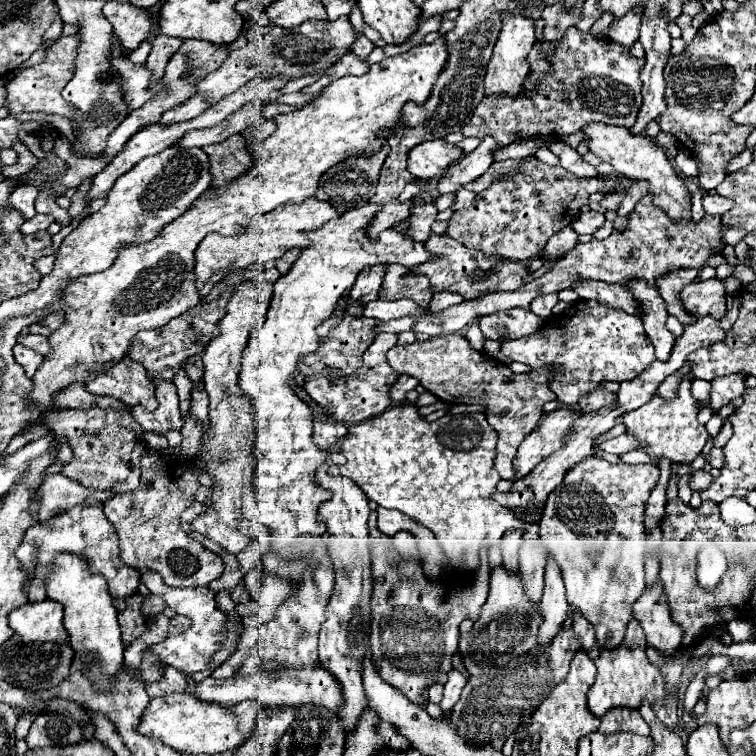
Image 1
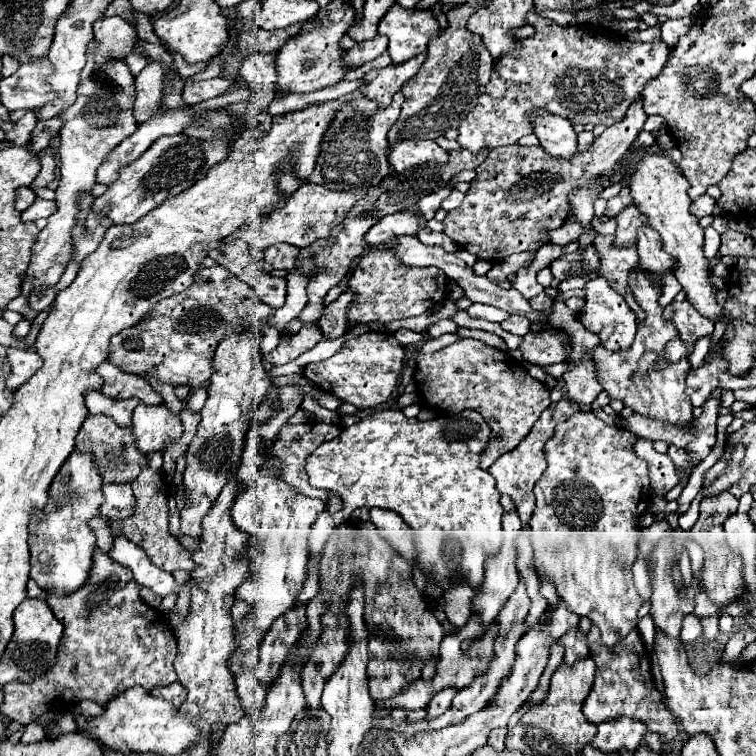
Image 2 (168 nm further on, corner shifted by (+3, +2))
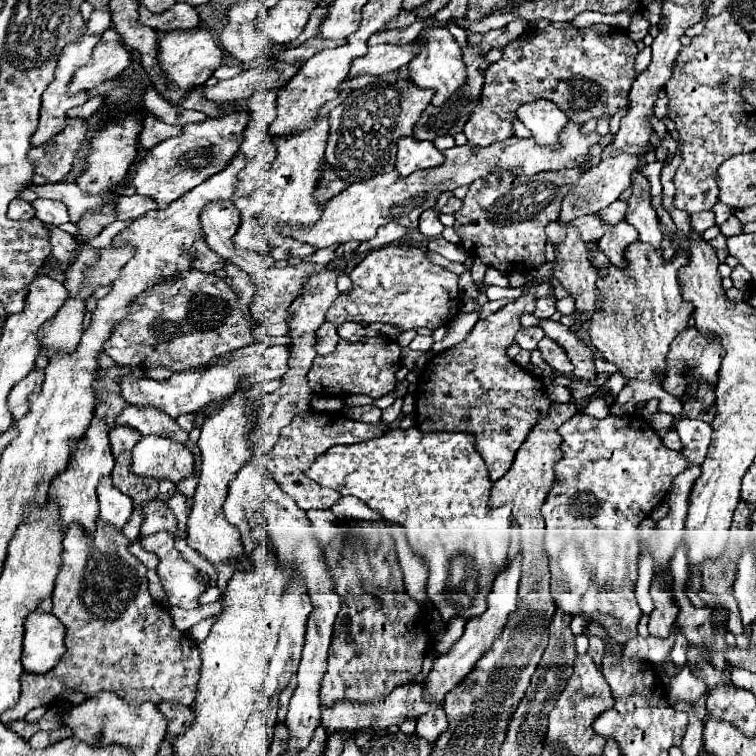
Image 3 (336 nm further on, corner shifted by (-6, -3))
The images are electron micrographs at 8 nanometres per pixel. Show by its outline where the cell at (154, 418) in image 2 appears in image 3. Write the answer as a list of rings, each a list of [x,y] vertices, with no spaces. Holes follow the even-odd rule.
[[[148,435],[132,451],[132,473],[138,477],[168,479],[178,483],[194,471],[190,449],[170,437]]]

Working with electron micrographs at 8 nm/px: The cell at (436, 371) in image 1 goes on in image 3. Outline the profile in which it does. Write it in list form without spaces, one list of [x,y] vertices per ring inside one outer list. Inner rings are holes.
[[[530,293],[520,295],[516,303],[508,303],[490,317],[480,319],[462,343],[436,353],[421,373],[424,379],[422,391],[416,395],[416,427],[424,433],[472,433],[492,481],[504,477],[530,427],[550,407],[542,381],[506,355],[506,347],[514,343],[514,335],[520,329],[520,315],[532,313],[534,301],[536,297]]]

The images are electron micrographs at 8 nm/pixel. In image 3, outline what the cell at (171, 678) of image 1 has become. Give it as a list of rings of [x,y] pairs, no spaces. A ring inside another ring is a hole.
[[[162,703],[162,715],[168,721],[168,733],[170,735],[182,735],[192,723],[194,723],[194,711],[190,707],[180,707],[172,703]]]

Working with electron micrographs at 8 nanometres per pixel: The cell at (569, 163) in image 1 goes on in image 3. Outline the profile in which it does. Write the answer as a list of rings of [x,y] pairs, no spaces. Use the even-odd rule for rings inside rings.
[[[536,99],[518,107],[520,121],[532,131],[536,143],[544,147],[558,147],[558,133],[566,127],[566,115],[546,99]]]

